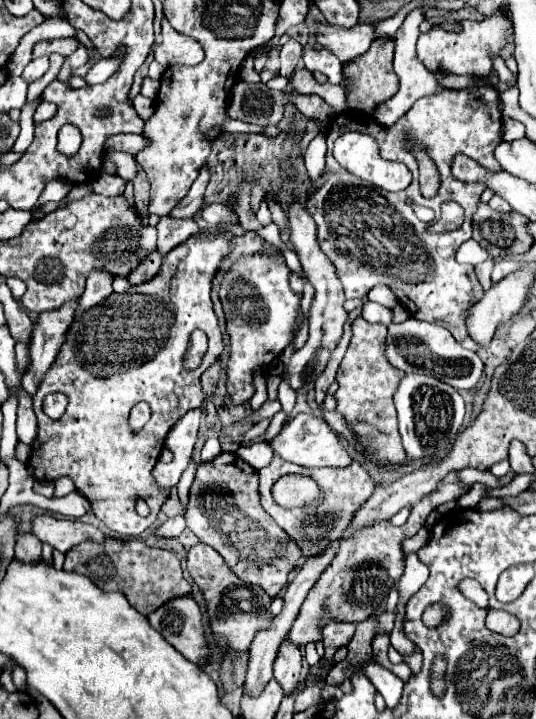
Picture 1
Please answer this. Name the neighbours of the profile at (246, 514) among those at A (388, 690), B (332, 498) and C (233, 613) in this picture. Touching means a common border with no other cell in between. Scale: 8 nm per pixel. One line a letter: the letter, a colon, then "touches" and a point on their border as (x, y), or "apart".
A: apart
B: touches (276, 522)
C: touches (235, 571)

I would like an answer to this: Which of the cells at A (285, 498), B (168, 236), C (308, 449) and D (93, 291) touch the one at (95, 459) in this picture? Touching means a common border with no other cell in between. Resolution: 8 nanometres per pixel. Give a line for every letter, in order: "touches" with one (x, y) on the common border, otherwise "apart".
A: apart
B: touches (182, 242)
C: apart
D: touches (94, 304)

